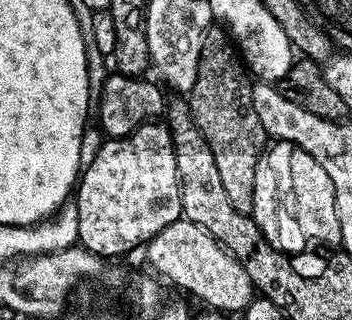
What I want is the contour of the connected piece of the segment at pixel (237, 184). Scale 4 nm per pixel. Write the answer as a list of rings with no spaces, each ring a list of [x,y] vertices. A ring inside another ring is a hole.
[[[212,24],[203,34],[197,80],[189,91],[191,115],[213,152],[225,196],[237,212],[250,214],[253,208],[253,184],[257,176],[257,160],[268,145],[269,136],[253,108],[252,79],[230,33],[222,25]]]

